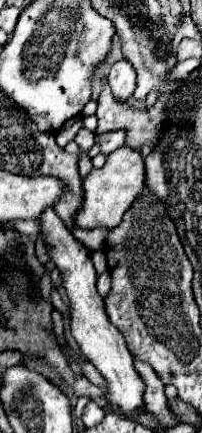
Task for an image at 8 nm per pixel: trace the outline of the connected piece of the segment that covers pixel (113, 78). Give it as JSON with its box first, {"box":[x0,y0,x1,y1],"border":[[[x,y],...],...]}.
{"box":[108,60,136,100],"border":[[[128,60],[114,62],[110,68],[110,74],[108,74],[108,84],[112,88],[112,94],[118,100],[128,100],[136,88],[134,66]]]}

